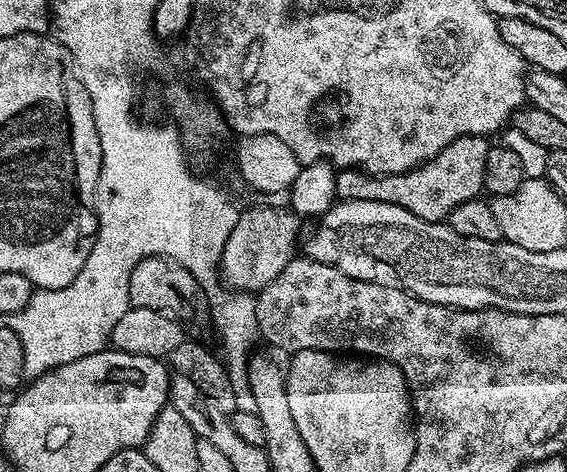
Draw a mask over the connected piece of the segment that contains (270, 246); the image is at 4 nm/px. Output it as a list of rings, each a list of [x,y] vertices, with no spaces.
[[[255,205],[252,209],[243,209],[240,212],[237,223],[233,226],[233,231],[229,235],[229,243],[225,243],[223,260],[221,262],[221,277],[232,290],[240,293],[258,294],[260,289],[264,289],[296,256],[295,240],[299,237],[300,218],[295,213],[288,211],[286,208],[275,210],[270,209],[267,205]]]

